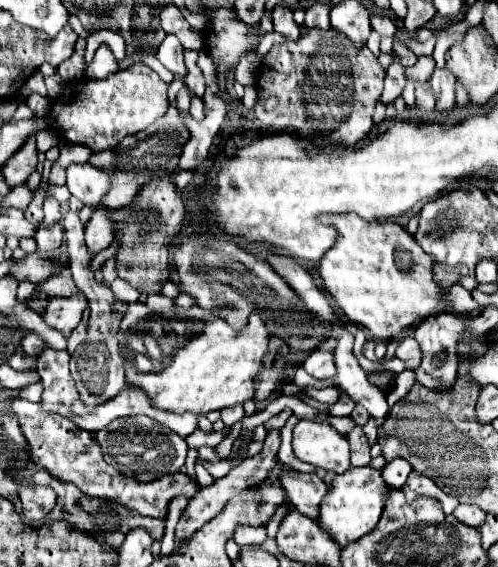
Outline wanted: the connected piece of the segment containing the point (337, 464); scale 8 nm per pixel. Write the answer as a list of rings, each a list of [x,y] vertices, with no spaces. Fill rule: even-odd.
[[[300,420],[294,428],[294,454],[316,468],[342,474],[350,468],[348,440],[330,424]]]

